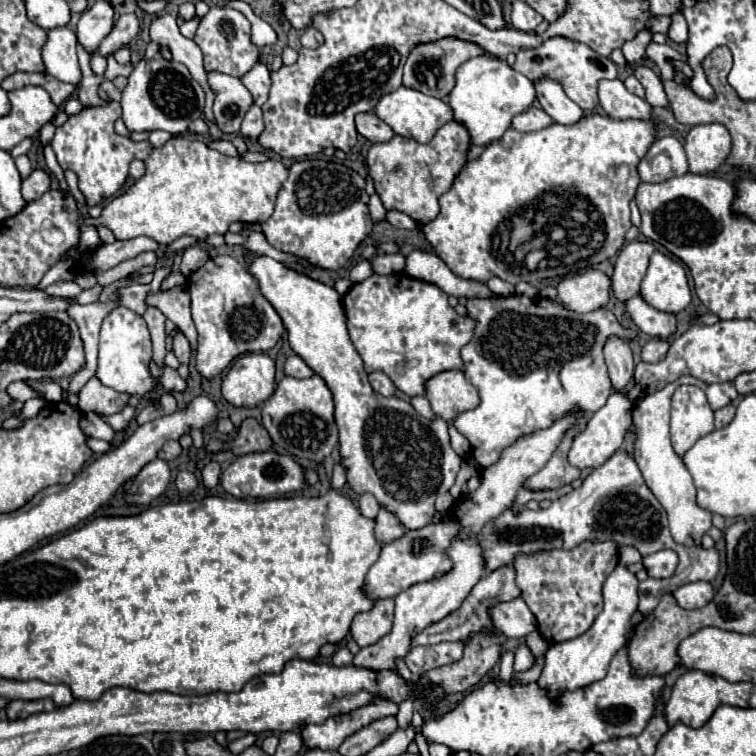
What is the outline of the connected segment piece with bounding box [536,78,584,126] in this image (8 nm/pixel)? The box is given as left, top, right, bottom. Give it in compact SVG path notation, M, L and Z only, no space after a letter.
M544 78L542 82L536 82L536 96L538 96L540 106L546 110L546 114L562 126L572 126L580 122L584 116L582 108L570 102L570 98L566 98L558 82L550 82L548 78Z

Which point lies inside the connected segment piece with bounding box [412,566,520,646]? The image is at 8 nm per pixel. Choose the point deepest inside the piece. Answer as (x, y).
(497, 586)

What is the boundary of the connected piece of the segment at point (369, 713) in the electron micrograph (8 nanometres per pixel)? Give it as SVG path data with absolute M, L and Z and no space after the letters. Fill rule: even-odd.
M378 698L378 702L372 702L370 706L358 708L338 718L328 718L324 724L304 726L300 736L302 736L302 742L308 744L308 748L312 750L338 750L340 744L354 732L362 730L374 720L396 716L396 712L398 712L398 706L394 702L382 702L382 698Z

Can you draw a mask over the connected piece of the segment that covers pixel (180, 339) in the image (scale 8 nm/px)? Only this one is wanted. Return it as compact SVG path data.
M184 334L174 336L174 354L176 354L180 364L188 364L188 360L190 360L190 344L188 344Z

